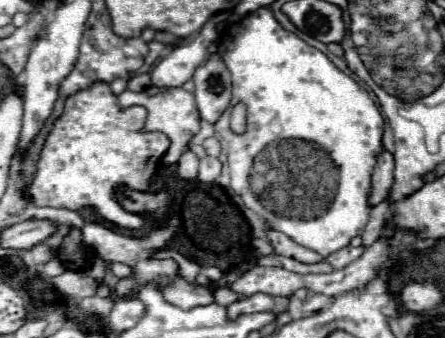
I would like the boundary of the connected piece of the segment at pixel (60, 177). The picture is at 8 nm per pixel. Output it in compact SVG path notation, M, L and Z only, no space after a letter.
M94 83L92 89L78 91L68 97L64 115L54 123L40 155L38 173L30 187L34 203L76 211L82 207L98 207L106 221L124 229L140 229L144 217L130 215L130 211L116 201L116 193L124 187L146 191L156 163L168 149L166 135L140 131L144 121L146 109L134 105L122 111L108 83Z

